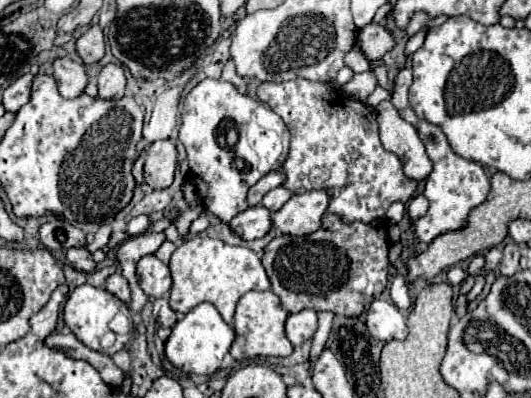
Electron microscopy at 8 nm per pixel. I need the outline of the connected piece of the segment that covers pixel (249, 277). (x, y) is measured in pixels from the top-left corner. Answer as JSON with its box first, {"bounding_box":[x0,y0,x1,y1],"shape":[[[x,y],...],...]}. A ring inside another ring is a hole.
{"bounding_box":[169,222,276,324],"shape":[[[220,222],[210,225],[206,229],[207,234],[203,231],[197,235],[197,238],[185,240],[173,252],[171,262],[169,262],[169,270],[173,276],[173,286],[169,292],[169,304],[175,312],[187,314],[197,304],[211,302],[221,312],[223,320],[227,324],[233,324],[235,306],[245,292],[269,290],[269,278],[267,278],[265,268],[261,264],[261,258],[265,246],[276,237],[276,232],[272,229],[263,238],[245,241],[233,234],[227,224],[231,234],[229,234],[229,242],[225,242],[219,238],[219,224],[227,223]]]}

